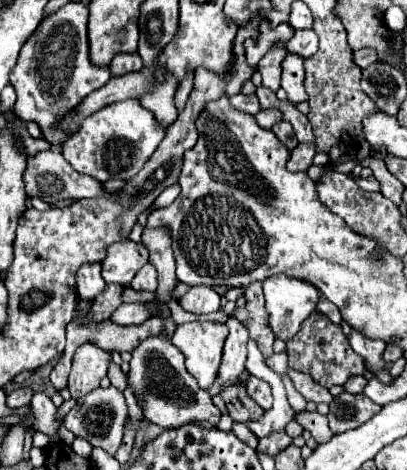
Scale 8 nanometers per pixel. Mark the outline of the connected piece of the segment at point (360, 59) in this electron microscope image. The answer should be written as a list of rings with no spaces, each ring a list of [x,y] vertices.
[[[360,48],[358,52],[354,52],[354,62],[362,68],[368,68],[370,64],[374,64],[378,58],[378,52],[374,48]]]

